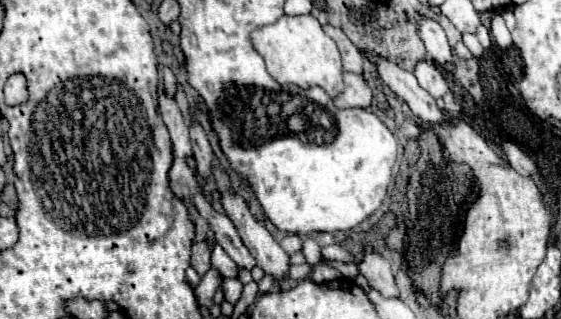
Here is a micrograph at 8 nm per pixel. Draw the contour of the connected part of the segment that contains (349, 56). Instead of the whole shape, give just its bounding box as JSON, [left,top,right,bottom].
[324,25,364,73]

